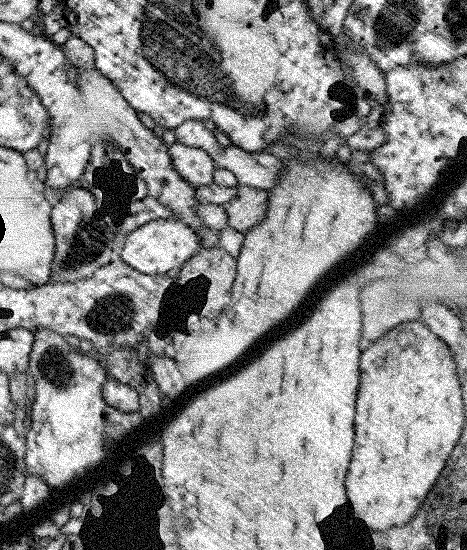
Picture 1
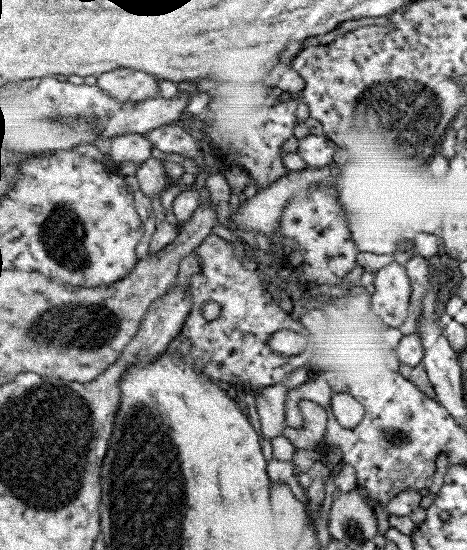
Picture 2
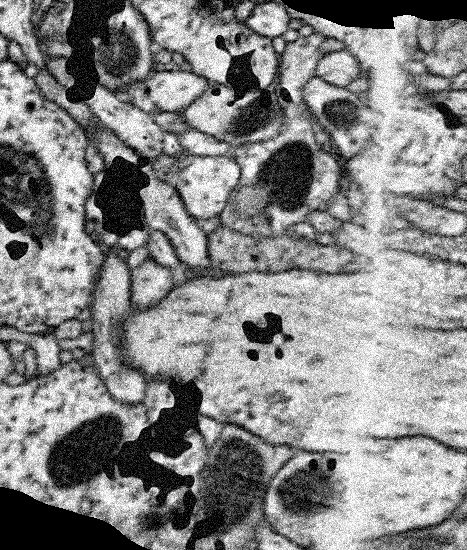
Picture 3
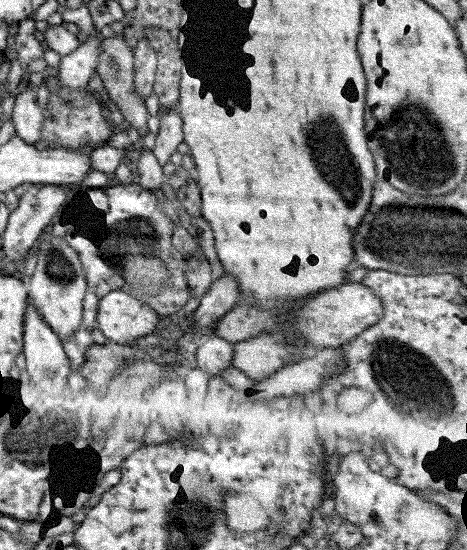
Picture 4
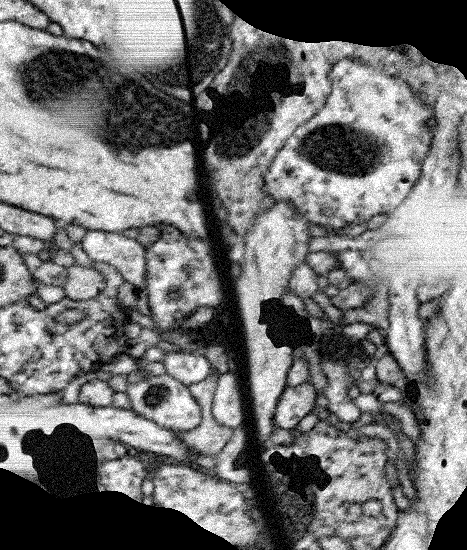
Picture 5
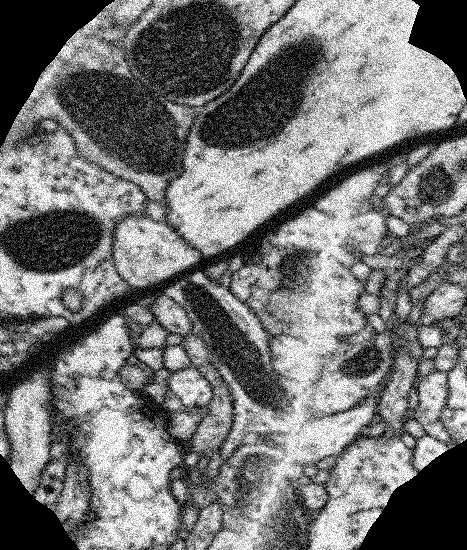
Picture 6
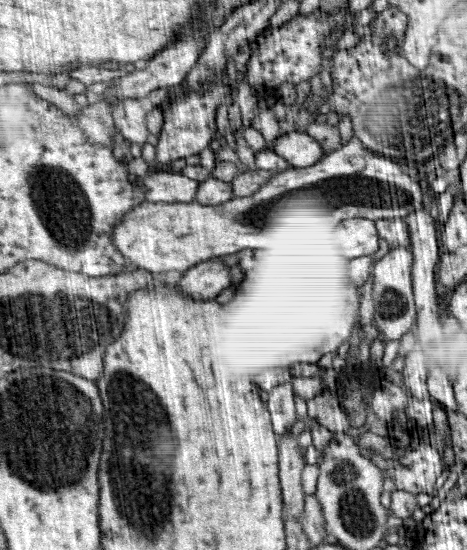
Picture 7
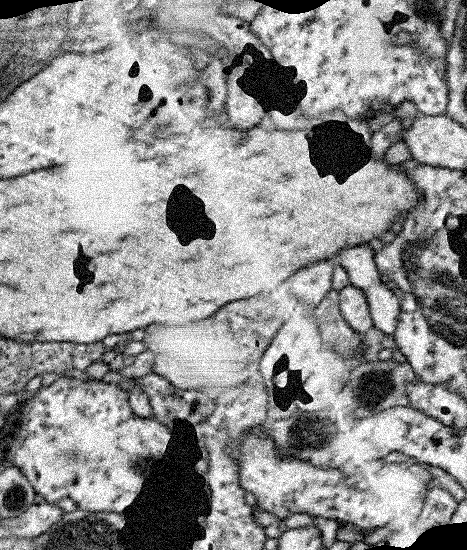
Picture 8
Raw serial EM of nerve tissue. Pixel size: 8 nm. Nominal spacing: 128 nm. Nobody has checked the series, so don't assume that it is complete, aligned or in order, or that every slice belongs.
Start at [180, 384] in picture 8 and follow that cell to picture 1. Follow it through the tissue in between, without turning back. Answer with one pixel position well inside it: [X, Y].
[169, 382]

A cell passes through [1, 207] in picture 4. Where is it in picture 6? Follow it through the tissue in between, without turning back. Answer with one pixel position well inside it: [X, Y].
[433, 395]

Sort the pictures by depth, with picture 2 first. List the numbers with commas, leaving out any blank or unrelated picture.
2, 5, 7, 6, 4, 3, 1, 8

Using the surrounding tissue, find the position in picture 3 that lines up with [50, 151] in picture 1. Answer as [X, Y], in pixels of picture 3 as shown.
[146, 70]

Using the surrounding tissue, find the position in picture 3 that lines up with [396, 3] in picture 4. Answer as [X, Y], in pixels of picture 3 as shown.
[466, 486]

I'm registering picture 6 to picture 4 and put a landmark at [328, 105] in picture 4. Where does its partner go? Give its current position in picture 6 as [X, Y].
[275, 82]

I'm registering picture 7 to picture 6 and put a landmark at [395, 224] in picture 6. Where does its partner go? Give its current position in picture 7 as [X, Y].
[339, 420]

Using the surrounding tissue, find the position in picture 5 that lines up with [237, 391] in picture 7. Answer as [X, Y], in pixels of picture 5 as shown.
[149, 221]

